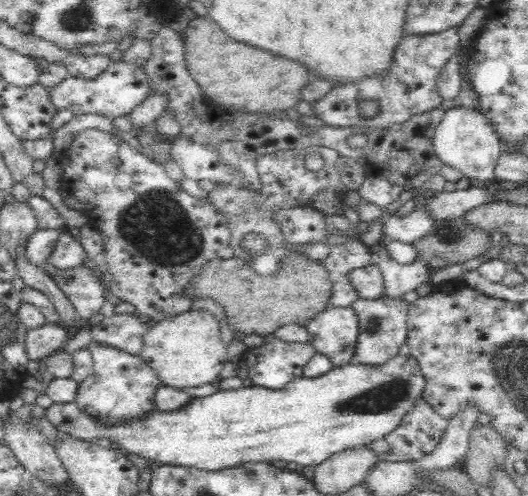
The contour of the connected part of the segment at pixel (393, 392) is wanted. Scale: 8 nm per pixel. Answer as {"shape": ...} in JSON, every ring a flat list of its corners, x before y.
{"shape":[[393,355,382,365,365,365,355,361,319,377,300,377,280,389,266,387,242,387,236,391,220,391,190,401,180,411,156,411,142,421,130,425,101,427,95,419,86,415,75,401,54,402,45,409,48,420,56,429,65,431,75,439,101,443,114,442,129,454,139,455,160,464,184,464,206,471,218,471,234,464,249,461,284,460,302,467,320,465,331,455,368,446,371,442,392,434,402,423,404,415,416,408,423,399,426,379,416,359,409,355]]}

